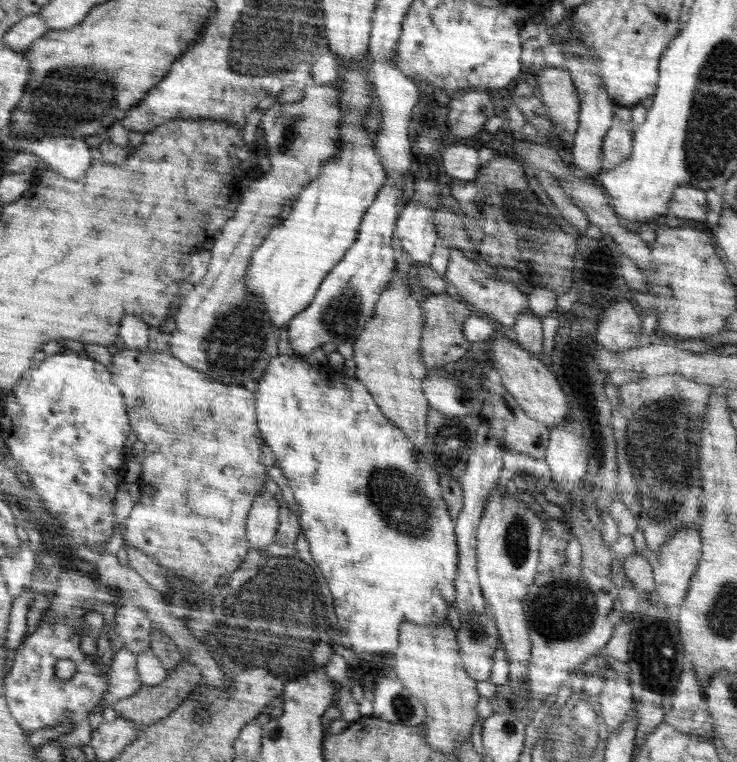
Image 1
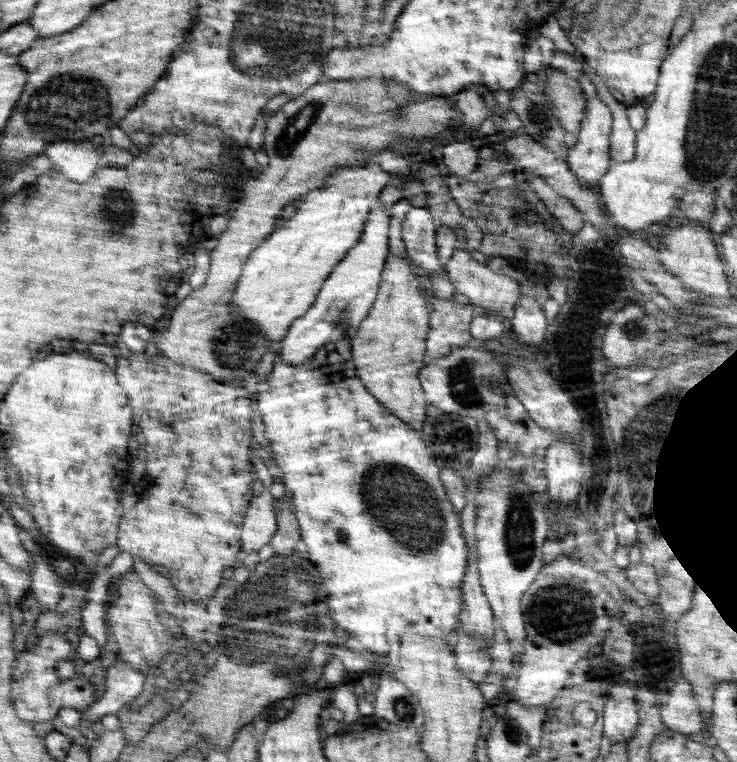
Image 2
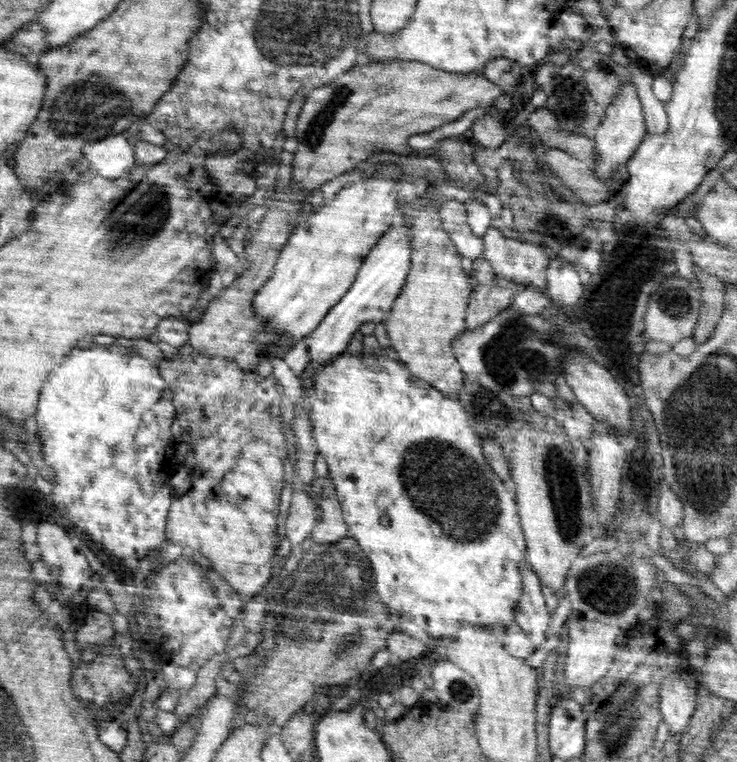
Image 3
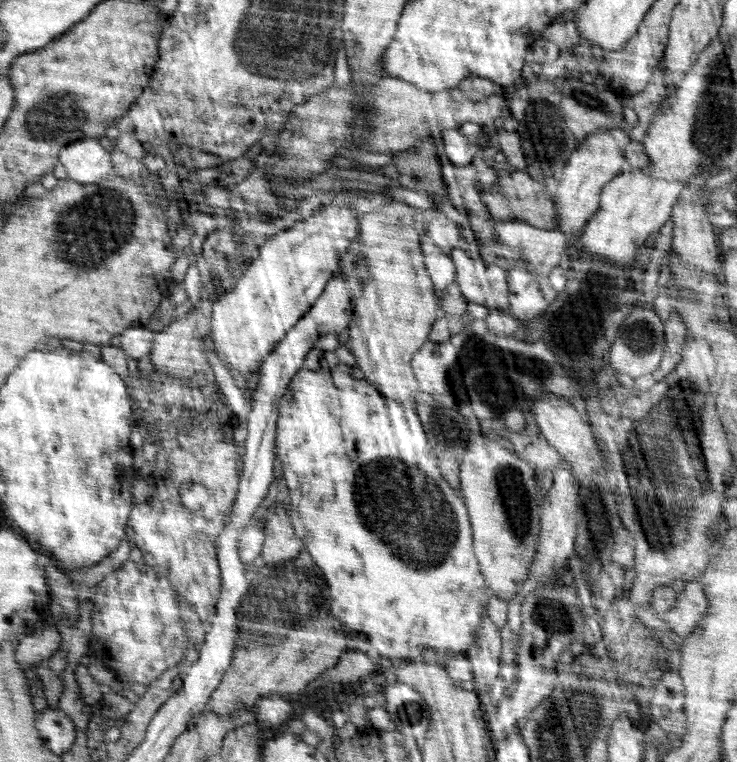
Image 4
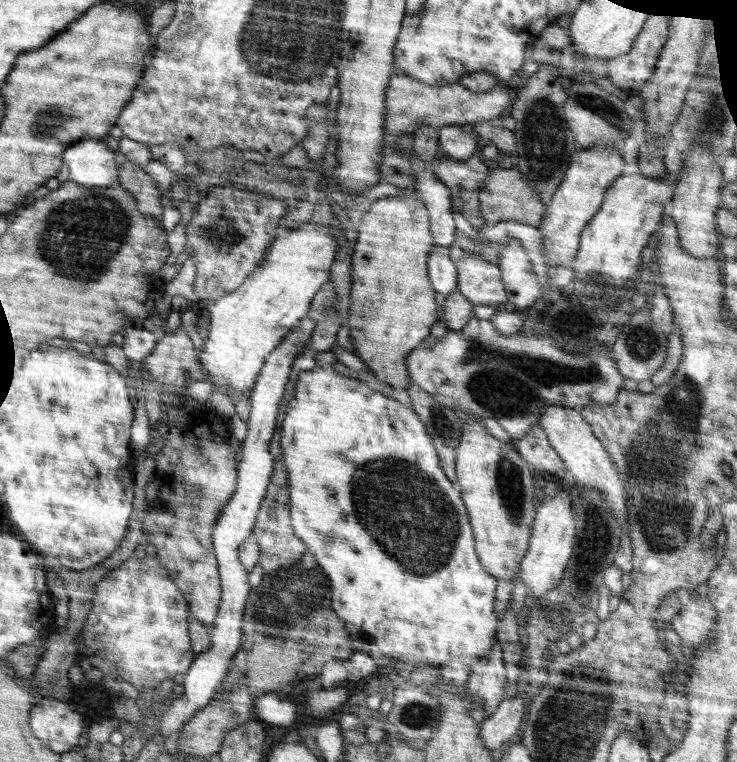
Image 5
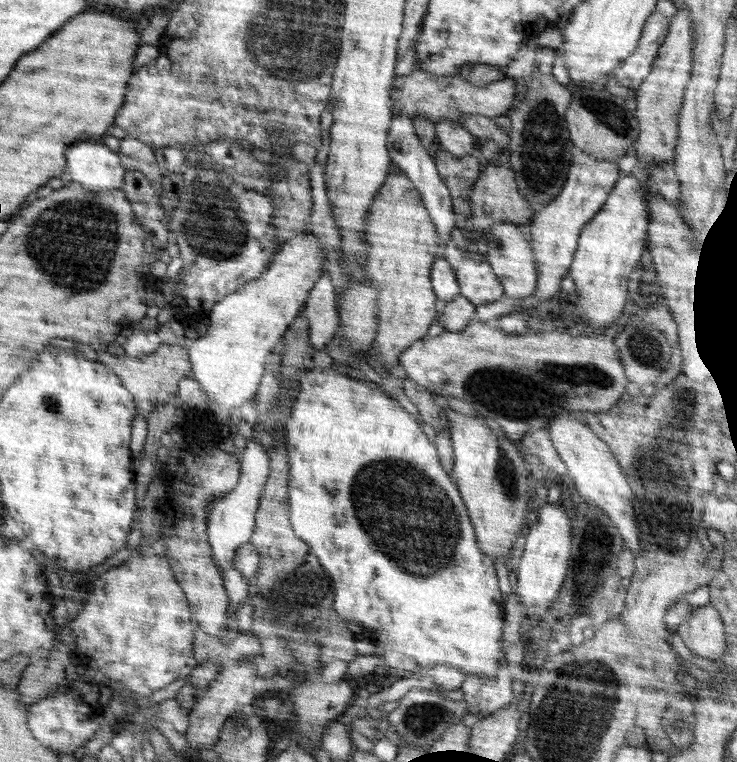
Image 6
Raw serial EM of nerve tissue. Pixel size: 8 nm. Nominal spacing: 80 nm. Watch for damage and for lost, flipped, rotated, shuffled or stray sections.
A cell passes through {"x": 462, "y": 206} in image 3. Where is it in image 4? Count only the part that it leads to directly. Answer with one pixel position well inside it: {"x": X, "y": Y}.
{"x": 442, "y": 270}

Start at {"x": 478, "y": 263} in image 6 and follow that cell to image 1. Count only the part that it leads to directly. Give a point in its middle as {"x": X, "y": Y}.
{"x": 504, "y": 302}

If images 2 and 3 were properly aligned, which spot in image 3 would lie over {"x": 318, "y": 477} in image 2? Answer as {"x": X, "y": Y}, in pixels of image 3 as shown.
{"x": 361, "y": 461}

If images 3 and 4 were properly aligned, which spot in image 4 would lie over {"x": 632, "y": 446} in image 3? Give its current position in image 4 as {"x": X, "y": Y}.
{"x": 589, "y": 474}

